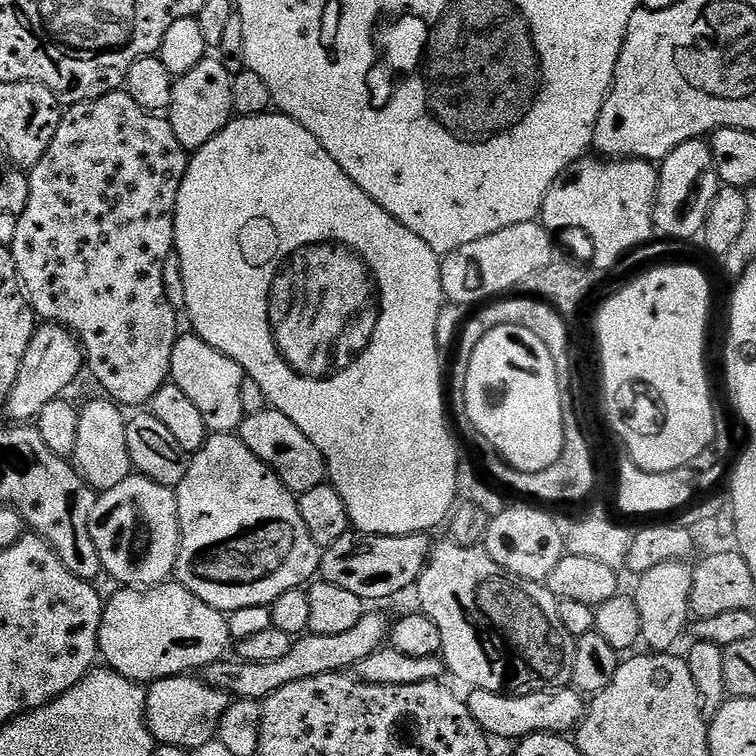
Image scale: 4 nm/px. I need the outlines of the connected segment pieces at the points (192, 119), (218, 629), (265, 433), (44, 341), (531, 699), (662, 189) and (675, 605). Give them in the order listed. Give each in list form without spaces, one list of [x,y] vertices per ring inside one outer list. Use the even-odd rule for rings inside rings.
[[[205,58],[202,63],[179,77],[172,85],[172,106],[170,119],[172,129],[178,142],[189,153],[195,154],[200,148],[213,140],[221,130],[233,119],[232,100],[233,73],[228,73],[229,65],[223,59]]]
[[[165,582],[147,590],[125,587],[112,600],[107,601],[104,621],[100,627],[99,655],[111,671],[121,672],[123,676],[137,682],[151,682],[203,670],[209,664],[225,659],[229,655],[228,647],[233,647],[233,644],[225,613],[202,602],[202,598],[195,596],[189,588],[183,588],[179,582]]]
[[[269,410],[262,414],[247,414],[238,429],[238,435],[262,462],[266,462],[268,467],[276,471],[276,477],[286,485],[288,491],[299,494],[306,490],[314,490],[314,486],[325,483],[326,465],[323,454],[286,418],[286,414]]]
[[[41,323],[32,335],[30,346],[22,358],[20,377],[8,396],[6,411],[16,422],[32,422],[46,410],[46,402],[54,402],[65,395],[64,392],[86,368],[83,347],[75,335],[63,324]]]
[[[481,688],[469,691],[466,703],[472,716],[478,722],[480,729],[489,737],[502,736],[511,742],[519,742],[525,736],[535,732],[555,732],[568,734],[583,720],[586,711],[586,700],[575,688],[541,688],[539,690],[524,690],[519,694],[491,692]]]
[[[703,139],[682,142],[659,165],[660,185],[656,191],[656,205],[652,211],[655,231],[672,240],[699,237],[704,231],[710,206],[722,187],[716,173],[711,147]]]
[[[673,562],[654,566],[654,570],[639,573],[634,591],[638,614],[642,614],[642,640],[649,644],[651,651],[664,654],[676,644],[676,639],[684,632],[688,620],[690,624],[690,590],[692,589],[692,568],[684,562]]]

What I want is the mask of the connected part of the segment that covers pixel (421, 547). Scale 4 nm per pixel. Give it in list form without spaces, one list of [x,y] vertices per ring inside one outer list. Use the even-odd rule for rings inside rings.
[[[353,531],[323,549],[319,575],[323,583],[342,586],[366,602],[379,602],[419,581],[434,547],[428,539],[423,532],[409,536],[369,536]]]

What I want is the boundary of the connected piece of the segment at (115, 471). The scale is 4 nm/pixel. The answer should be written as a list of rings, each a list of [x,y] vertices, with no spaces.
[[[111,399],[92,400],[80,408],[78,422],[78,442],[74,453],[74,467],[84,477],[89,488],[99,494],[106,490],[114,490],[118,482],[133,475],[132,459],[126,442],[128,420],[124,416],[125,409]]]

